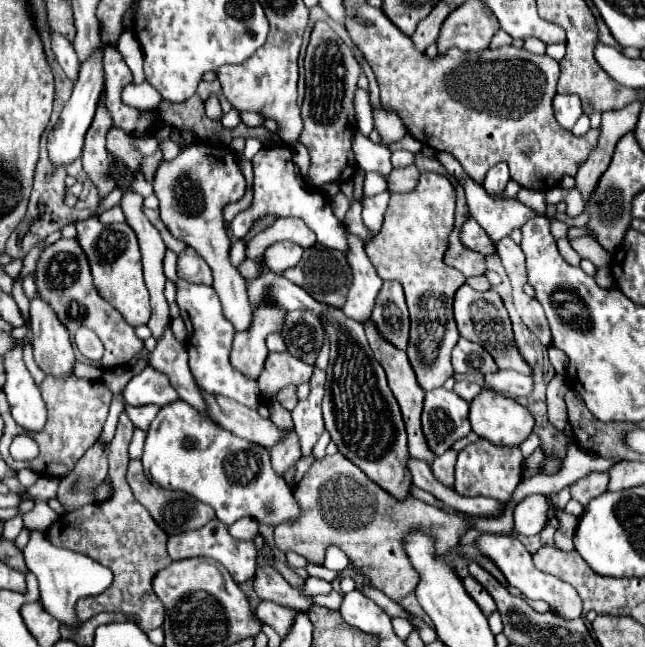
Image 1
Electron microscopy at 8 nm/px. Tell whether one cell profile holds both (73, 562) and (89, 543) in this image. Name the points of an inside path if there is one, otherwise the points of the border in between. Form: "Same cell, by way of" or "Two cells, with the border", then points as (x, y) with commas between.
Two cells, with the border (47, 531), (52, 544), (85, 554), (112, 571), (113, 582), (106, 591), (101, 591), (98, 595), (82, 598), (77, 601), (75, 615), (78, 617)

